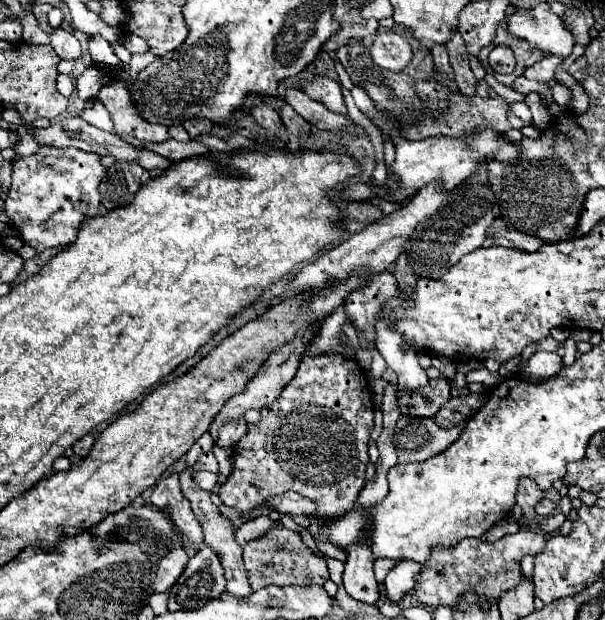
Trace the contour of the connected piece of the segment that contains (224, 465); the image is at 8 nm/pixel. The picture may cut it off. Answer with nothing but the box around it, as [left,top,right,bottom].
[213,445,233,477]

